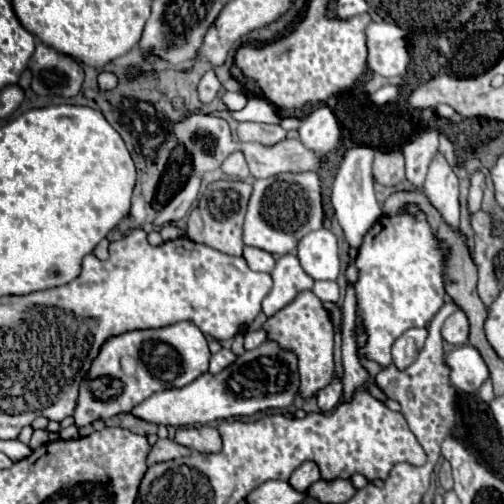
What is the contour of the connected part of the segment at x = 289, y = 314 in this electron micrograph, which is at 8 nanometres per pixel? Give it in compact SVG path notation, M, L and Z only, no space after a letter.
M304 291L300 293L290 305L286 305L282 311L278 311L274 317L270 317L264 325L268 331L268 339L278 341L284 349L292 349L298 355L300 361L300 395L310 397L316 391L324 389L328 381L332 381L334 373L334 327L330 323L328 311L322 307L322 301L312 293Z

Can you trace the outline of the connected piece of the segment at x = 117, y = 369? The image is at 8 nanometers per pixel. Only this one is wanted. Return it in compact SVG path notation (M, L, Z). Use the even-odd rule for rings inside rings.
M180 321L160 329L126 331L122 335L114 335L104 341L84 381L80 383L78 401L72 415L74 425L84 427L96 419L108 419L118 413L128 413L152 393L192 383L196 377L208 371L208 363L210 351L206 337L190 321ZM144 345L146 355L142 355Z

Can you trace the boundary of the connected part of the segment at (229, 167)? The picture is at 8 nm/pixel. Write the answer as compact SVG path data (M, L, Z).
M232 153L232 155L220 165L220 169L222 169L226 175L236 177L236 179L248 179L248 177L250 177L248 165L246 165L242 153Z

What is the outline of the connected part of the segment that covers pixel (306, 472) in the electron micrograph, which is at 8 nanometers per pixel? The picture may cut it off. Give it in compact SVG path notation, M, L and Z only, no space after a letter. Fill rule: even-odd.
M306 461L302 463L290 477L290 485L294 489L300 489L300 491L306 491L312 483L316 483L320 479L320 471L318 471L318 465L312 463L312 461Z

